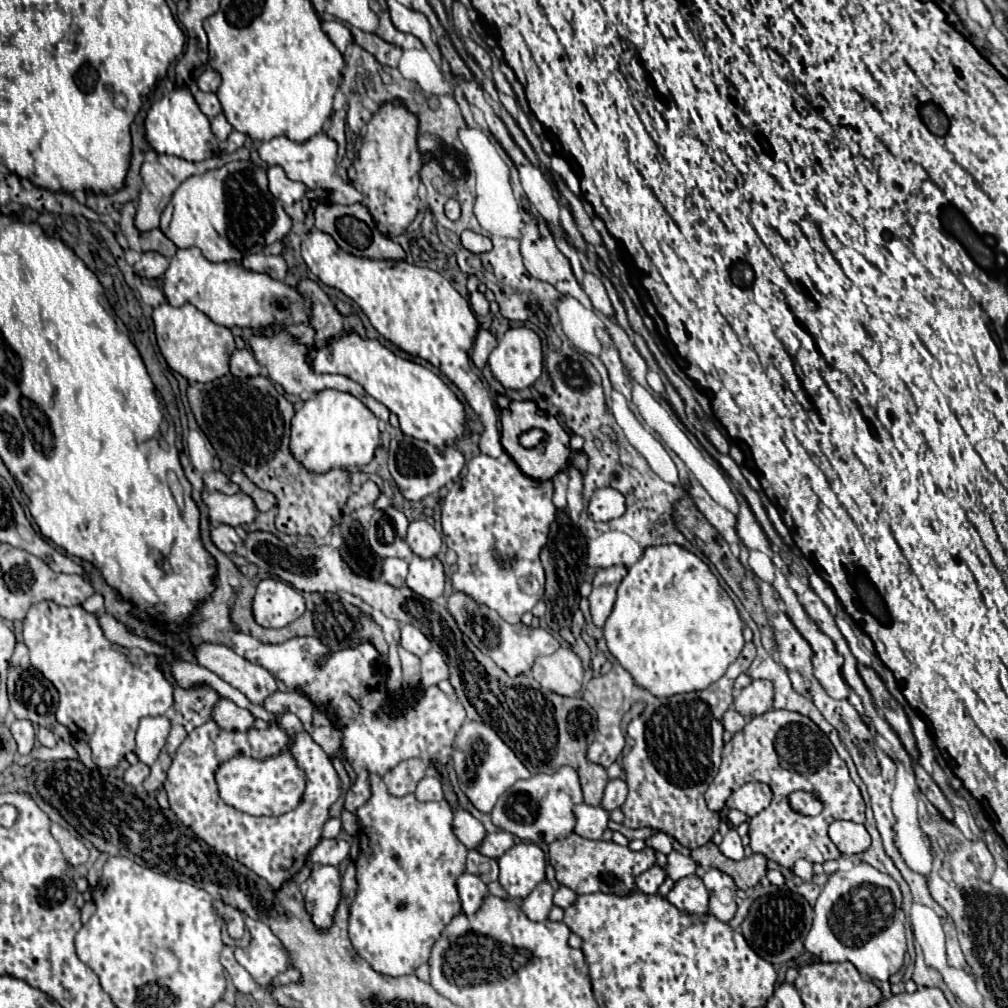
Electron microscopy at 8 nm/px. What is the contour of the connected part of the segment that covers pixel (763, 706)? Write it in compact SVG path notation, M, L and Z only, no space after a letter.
M752 681L740 691L740 695L736 695L734 709L746 719L762 715L772 709L772 695L774 689L770 681Z

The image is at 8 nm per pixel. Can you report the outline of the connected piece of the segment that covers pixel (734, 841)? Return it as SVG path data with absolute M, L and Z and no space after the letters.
M730 829L730 831L724 835L722 845L720 845L720 851L722 851L728 859L732 859L732 861L744 859L744 847L742 847L742 841L740 841L736 829Z

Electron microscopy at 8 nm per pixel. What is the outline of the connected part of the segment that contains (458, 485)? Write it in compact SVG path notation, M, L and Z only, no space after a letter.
M508 453L500 457L478 455L468 463L466 477L450 485L442 505L442 533L444 541L458 555L458 571L452 575L452 589L466 593L478 605L486 605L496 611L506 623L518 625L522 615L544 597L544 569L540 563L540 551L548 541L548 529L556 519L558 509L552 503L552 481L536 481L526 477Z

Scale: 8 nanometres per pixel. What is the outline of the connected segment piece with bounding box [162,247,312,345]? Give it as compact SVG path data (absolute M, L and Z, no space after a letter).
M178 249L170 259L164 275L164 295L172 307L192 303L216 325L224 327L270 327L284 323L296 339L312 345L312 329L308 327L308 301L294 289L262 273L242 269L236 261L210 263L202 257L200 249Z

